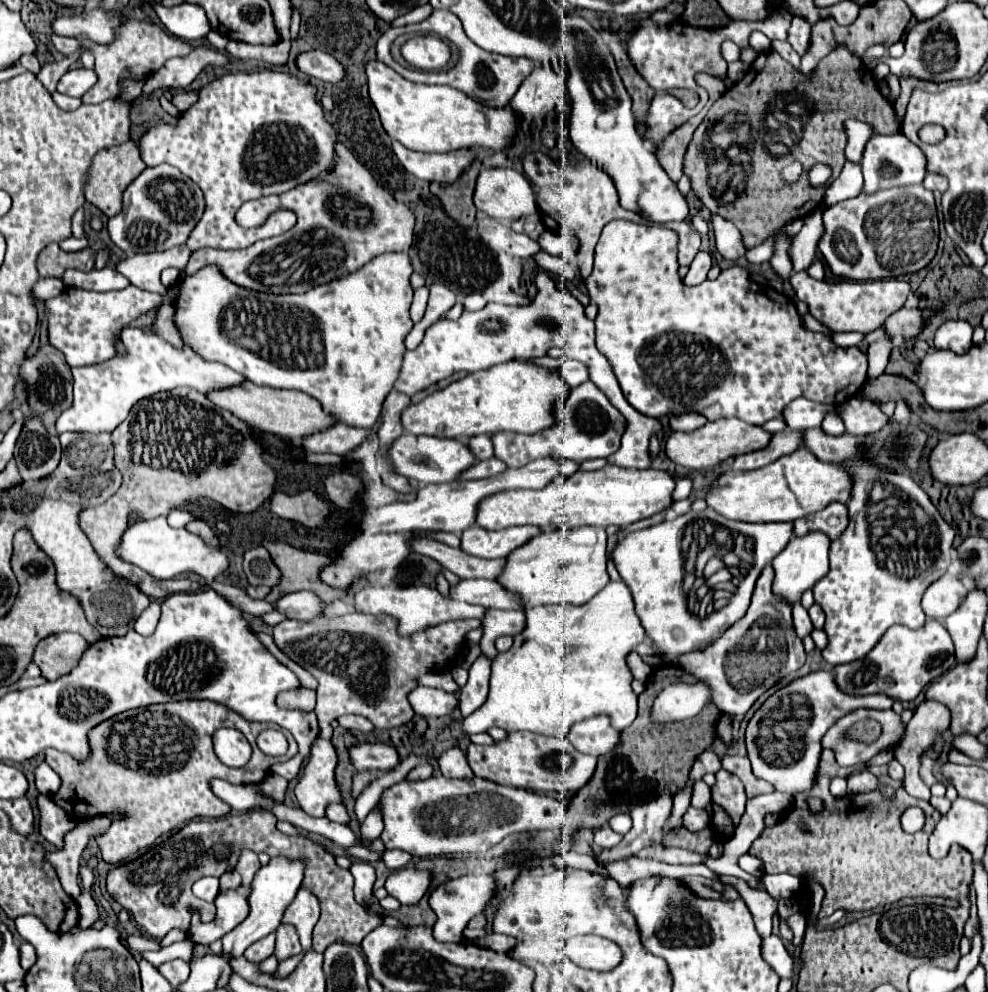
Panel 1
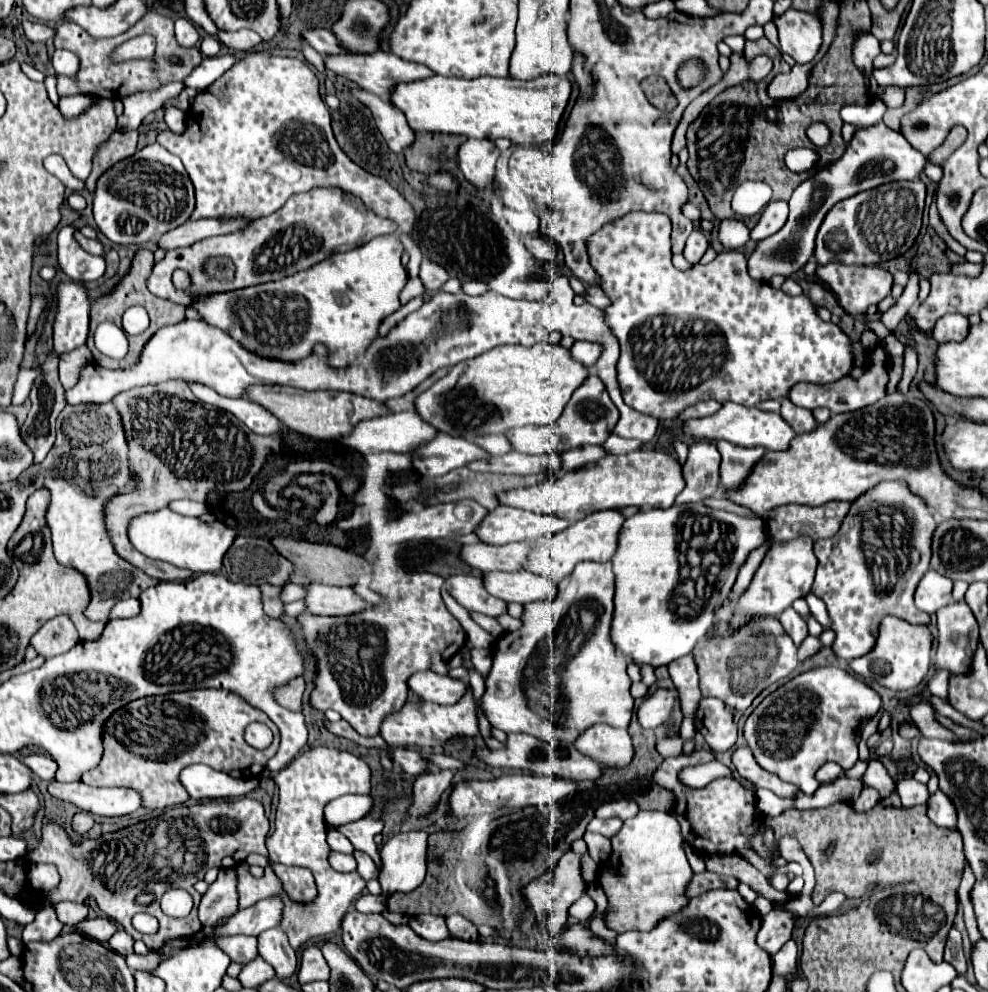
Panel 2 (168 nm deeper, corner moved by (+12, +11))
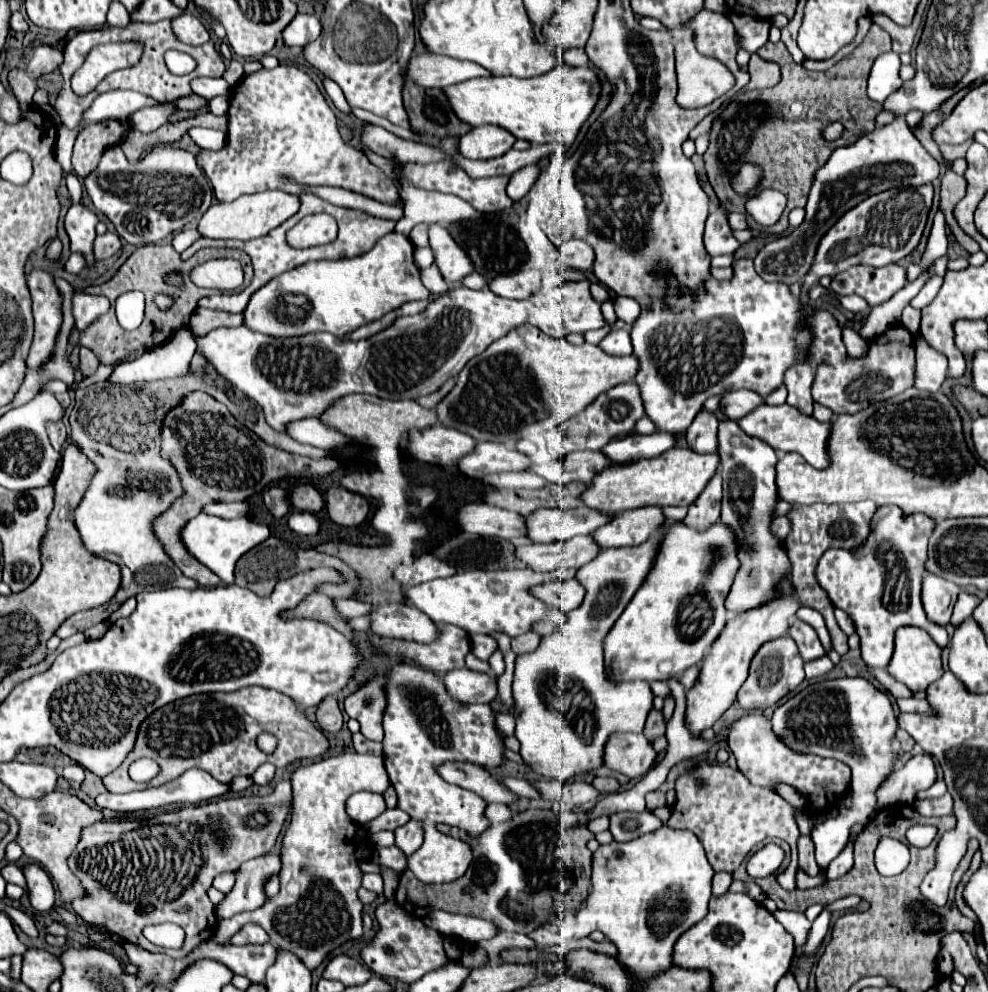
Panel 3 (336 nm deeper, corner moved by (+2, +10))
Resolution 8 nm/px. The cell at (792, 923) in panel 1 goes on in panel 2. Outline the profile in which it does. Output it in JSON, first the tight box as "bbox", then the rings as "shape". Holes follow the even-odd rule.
{"bbox":[772,938,798,975],"shape":[[[791,938],[785,945],[772,956],[773,975],[798,974],[797,965],[798,946]]]}

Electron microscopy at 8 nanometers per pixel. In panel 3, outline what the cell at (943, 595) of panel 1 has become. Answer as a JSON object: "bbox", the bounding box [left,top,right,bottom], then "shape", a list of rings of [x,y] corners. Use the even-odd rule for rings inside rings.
{"bbox":[921,572,961,626],"shape":[[[925,572],[921,600],[923,600],[923,608],[929,616],[929,620],[945,626],[951,620],[953,604],[957,600],[959,592],[961,592],[961,586],[957,586],[937,574]]]}

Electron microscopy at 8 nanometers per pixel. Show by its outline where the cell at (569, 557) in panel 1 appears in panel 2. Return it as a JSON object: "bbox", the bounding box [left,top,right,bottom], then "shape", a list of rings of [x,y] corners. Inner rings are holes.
{"bbox":[527,509,625,583],"shape":[[[607,509],[607,511],[599,511],[593,513],[581,521],[577,521],[575,525],[571,525],[569,529],[551,535],[551,537],[541,537],[531,541],[533,551],[527,559],[527,571],[537,573],[537,575],[545,575],[549,579],[553,579],[555,583],[559,583],[565,575],[569,575],[573,571],[573,567],[579,561],[599,561],[605,563],[613,557],[615,549],[617,549],[617,539],[621,533],[625,517],[621,515],[621,509]]]}

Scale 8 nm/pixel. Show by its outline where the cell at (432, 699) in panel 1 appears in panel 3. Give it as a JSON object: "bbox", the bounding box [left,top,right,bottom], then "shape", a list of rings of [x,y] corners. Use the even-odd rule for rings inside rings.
{"bbox":[441,668,497,704],"shape":[[[461,668],[447,672],[441,678],[441,682],[447,688],[447,694],[461,704],[473,704],[473,702],[489,704],[489,700],[497,696],[497,678],[491,674]]]}

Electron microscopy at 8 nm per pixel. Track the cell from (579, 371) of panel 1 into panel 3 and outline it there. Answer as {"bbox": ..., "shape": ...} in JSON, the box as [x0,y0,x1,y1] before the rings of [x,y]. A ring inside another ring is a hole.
{"bbox":[599,330,633,356],"shape":[[[617,330],[617,332],[609,332],[599,346],[603,348],[603,352],[611,354],[611,356],[629,356],[633,352],[631,348],[631,338],[629,338],[629,330]]]}

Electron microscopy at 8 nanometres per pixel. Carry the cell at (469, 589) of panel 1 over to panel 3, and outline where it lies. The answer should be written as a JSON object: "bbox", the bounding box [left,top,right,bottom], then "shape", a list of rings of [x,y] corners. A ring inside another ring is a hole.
{"bbox":[529,578,585,612],"shape":[[[571,578],[571,580],[561,580],[561,582],[537,584],[529,588],[529,594],[533,594],[535,598],[543,600],[545,604],[553,608],[569,612],[577,608],[577,604],[581,604],[581,596],[585,596],[583,590],[585,588],[581,588],[581,584],[577,584],[577,580]]]}

